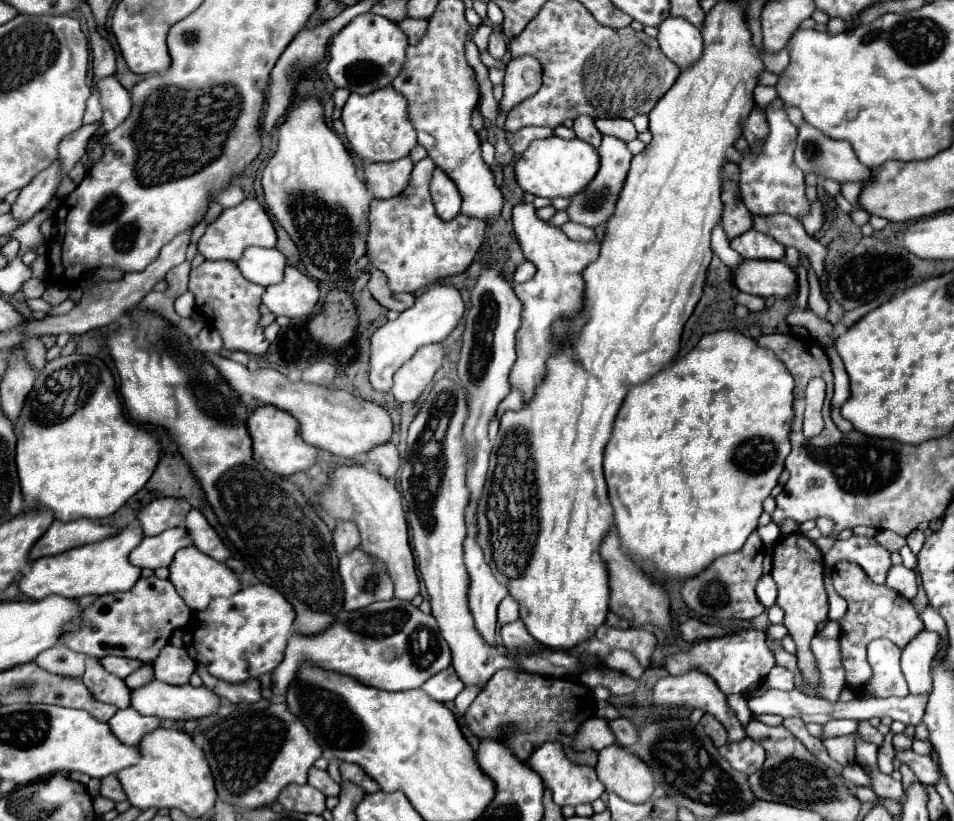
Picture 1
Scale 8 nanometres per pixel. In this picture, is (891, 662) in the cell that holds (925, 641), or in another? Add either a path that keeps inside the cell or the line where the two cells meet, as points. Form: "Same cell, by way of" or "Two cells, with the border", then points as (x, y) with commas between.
Two cells, with the border (902, 650), (901, 667), (903, 675), (907, 680), (907, 685), (910, 694)

